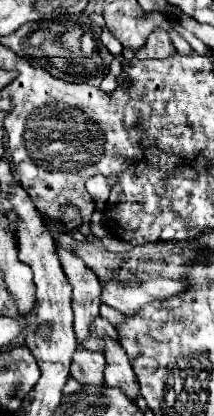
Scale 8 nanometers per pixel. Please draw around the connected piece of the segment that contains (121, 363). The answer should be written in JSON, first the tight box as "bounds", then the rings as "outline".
{"bounds":[104,338,138,400],"outline":[[[106,338],[104,356],[106,356],[106,368],[104,368],[106,386],[118,386],[130,400],[136,400],[138,380],[120,342],[116,342],[114,338]]]}

